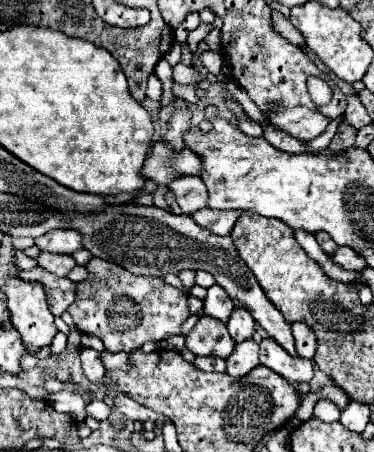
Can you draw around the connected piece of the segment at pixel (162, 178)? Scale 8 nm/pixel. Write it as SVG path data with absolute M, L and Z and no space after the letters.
M162 139L152 145L152 153L144 163L144 177L156 181L158 185L168 185L180 175L202 175L202 159L192 149L184 147L174 151Z

